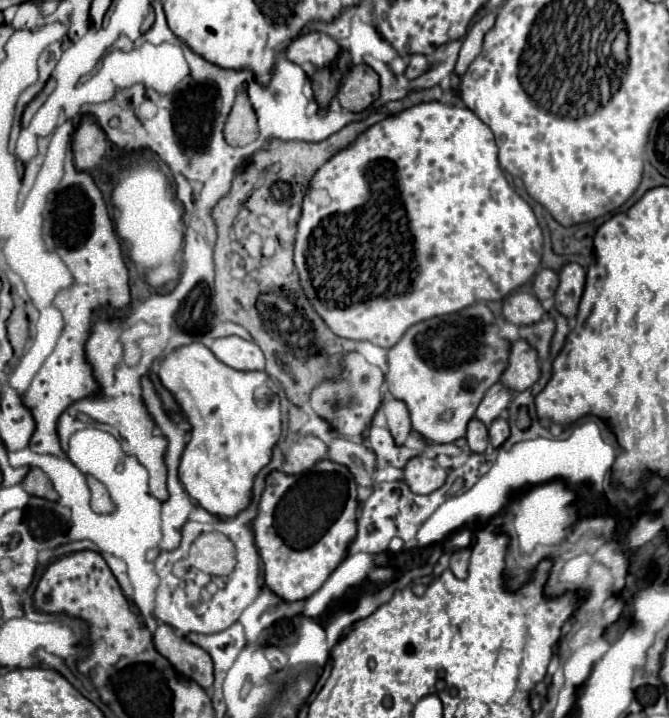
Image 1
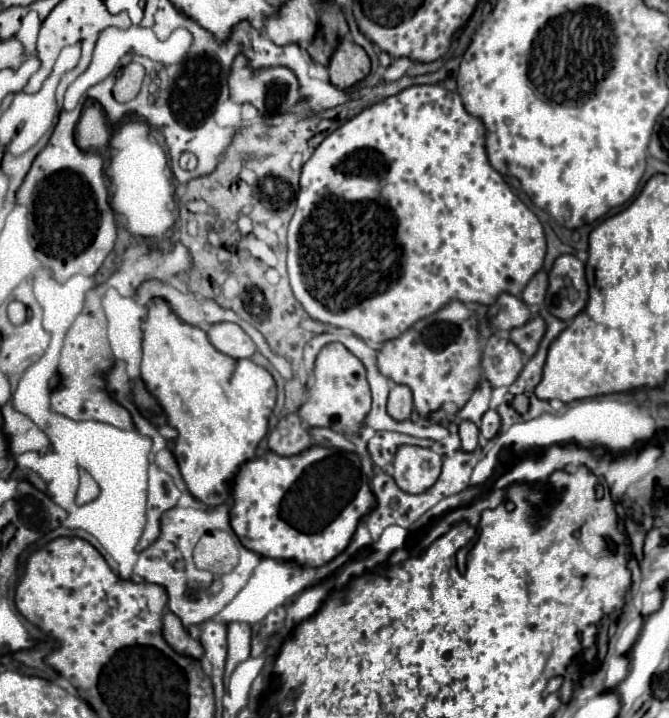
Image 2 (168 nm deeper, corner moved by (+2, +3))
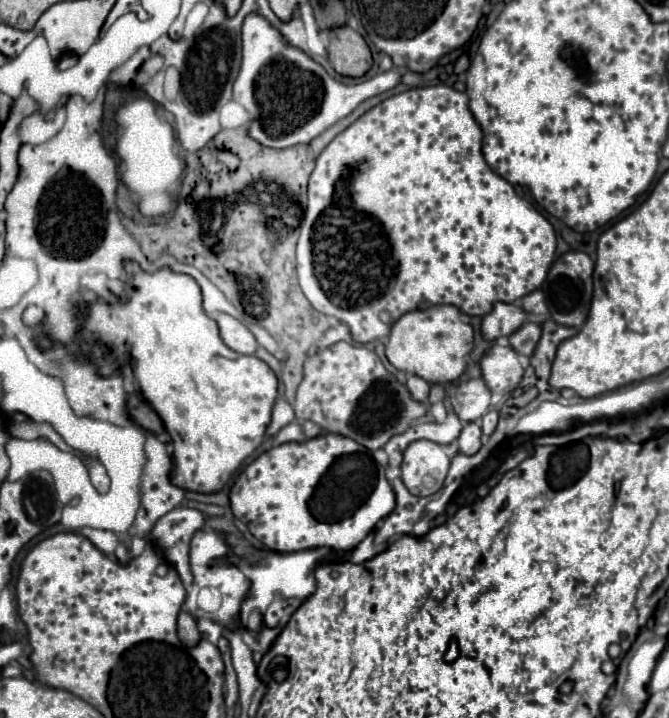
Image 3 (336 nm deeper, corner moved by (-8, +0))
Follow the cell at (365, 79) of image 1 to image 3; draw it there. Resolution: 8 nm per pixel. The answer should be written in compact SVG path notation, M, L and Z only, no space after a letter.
M351 26L329 30L329 62L341 76L363 76L371 66L371 50L363 36Z

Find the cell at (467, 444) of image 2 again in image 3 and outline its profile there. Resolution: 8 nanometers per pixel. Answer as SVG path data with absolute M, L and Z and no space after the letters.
M475 422L465 424L457 438L457 444L463 454L475 454L481 448L481 428Z

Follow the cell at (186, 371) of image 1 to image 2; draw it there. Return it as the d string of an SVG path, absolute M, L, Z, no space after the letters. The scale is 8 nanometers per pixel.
M155 299L149 307L149 315L143 323L143 363L141 377L147 389L157 397L167 413L169 425L177 429L175 459L183 481L193 497L205 505L217 505L229 495L235 473L243 463L255 457L259 441L267 435L269 417L275 407L275 381L267 369L255 365L249 359L233 359L219 353L207 339L205 331L181 323L165 301Z

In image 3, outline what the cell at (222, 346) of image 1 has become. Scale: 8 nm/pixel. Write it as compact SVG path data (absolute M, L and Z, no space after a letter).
M225 312L217 314L217 324L219 324L219 332L221 332L223 342L231 350L235 350L239 354L255 354L257 340L245 324L241 324L237 318L233 318Z

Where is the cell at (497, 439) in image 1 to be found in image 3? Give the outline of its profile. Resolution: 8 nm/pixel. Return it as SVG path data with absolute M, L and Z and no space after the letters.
M489 410L485 416L483 416L483 424L481 424L481 430L483 430L483 434L493 434L493 430L495 430L495 426L497 426L497 418L499 418L499 414L495 412L495 410Z

